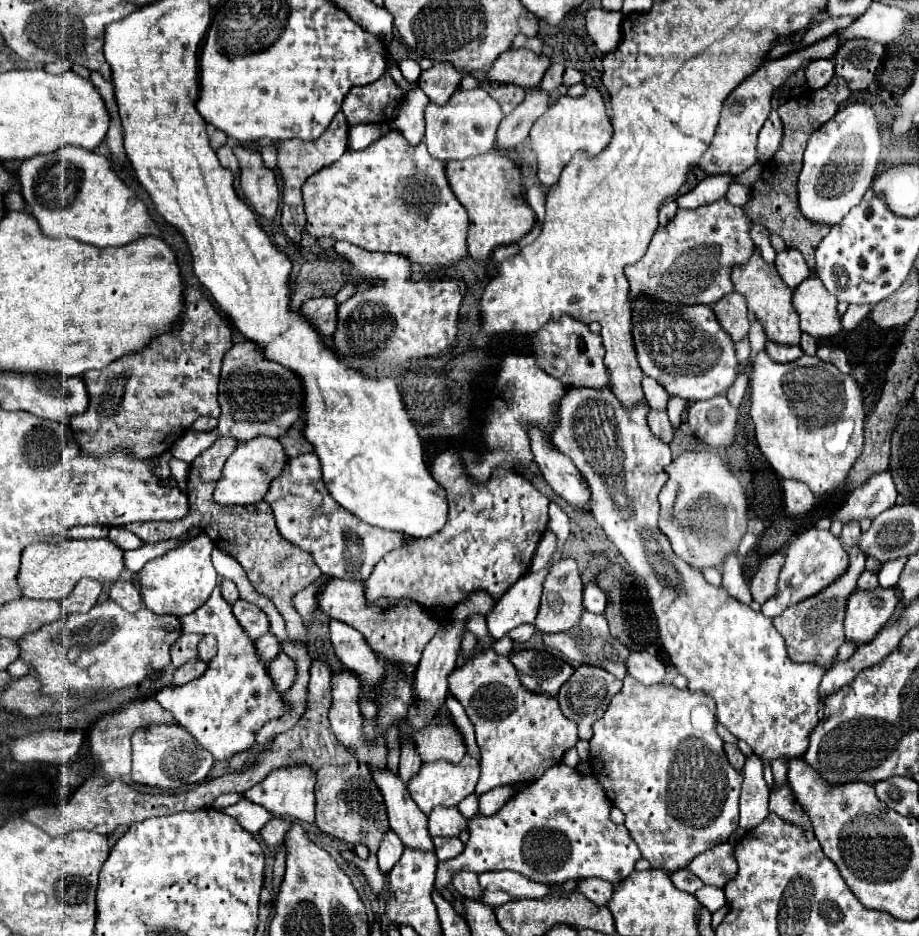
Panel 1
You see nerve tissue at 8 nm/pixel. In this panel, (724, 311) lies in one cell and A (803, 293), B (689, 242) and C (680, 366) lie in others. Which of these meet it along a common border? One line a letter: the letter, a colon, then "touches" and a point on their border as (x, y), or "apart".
A: apart
B: touches (722, 297)
C: touches (720, 326)

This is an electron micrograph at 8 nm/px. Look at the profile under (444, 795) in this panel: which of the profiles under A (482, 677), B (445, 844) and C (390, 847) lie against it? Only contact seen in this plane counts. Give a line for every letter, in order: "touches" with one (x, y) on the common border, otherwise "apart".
A: touches (479, 777)
B: apart
C: apart

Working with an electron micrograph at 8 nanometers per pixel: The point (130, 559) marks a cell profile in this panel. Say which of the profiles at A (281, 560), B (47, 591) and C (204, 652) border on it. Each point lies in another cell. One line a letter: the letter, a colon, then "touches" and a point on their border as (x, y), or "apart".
A: touches (167, 540)
B: touches (123, 559)
C: apart

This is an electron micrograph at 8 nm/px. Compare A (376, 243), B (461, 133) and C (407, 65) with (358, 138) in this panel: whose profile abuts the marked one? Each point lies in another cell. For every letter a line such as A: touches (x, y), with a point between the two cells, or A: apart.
A: touches (370, 143)
B: apart
C: apart

